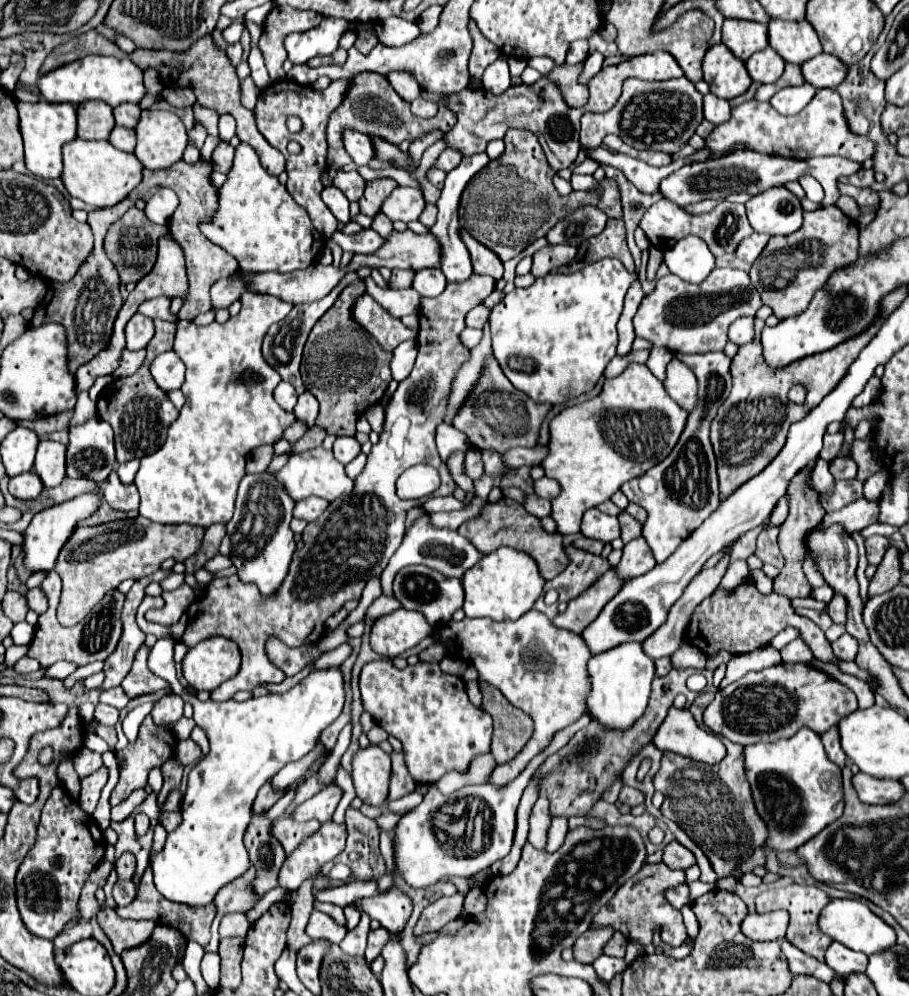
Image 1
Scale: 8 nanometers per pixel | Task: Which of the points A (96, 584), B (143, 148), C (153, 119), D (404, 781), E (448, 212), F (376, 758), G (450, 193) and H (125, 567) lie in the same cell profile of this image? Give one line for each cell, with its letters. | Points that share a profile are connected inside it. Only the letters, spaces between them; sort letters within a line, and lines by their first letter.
A H
B C
D
E G
F

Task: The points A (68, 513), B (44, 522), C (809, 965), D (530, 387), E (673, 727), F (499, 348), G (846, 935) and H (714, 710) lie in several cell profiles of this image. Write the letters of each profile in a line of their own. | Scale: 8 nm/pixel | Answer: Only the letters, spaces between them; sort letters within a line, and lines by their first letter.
A B
C
D F
E
G
H

